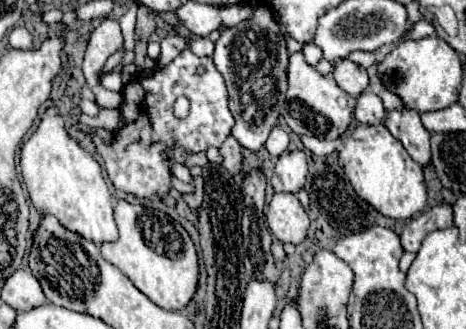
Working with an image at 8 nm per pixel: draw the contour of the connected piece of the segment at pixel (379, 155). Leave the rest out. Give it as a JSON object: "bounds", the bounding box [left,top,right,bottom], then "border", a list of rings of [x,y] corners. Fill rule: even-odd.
{"bounds":[338,126,428,220],"border":[[[358,126],[346,140],[344,148],[338,152],[338,164],[342,166],[346,178],[354,186],[356,194],[372,204],[378,212],[394,220],[406,220],[416,212],[424,210],[428,194],[424,184],[424,170],[416,164],[404,150],[402,142],[390,134],[390,130],[380,126]]]}

